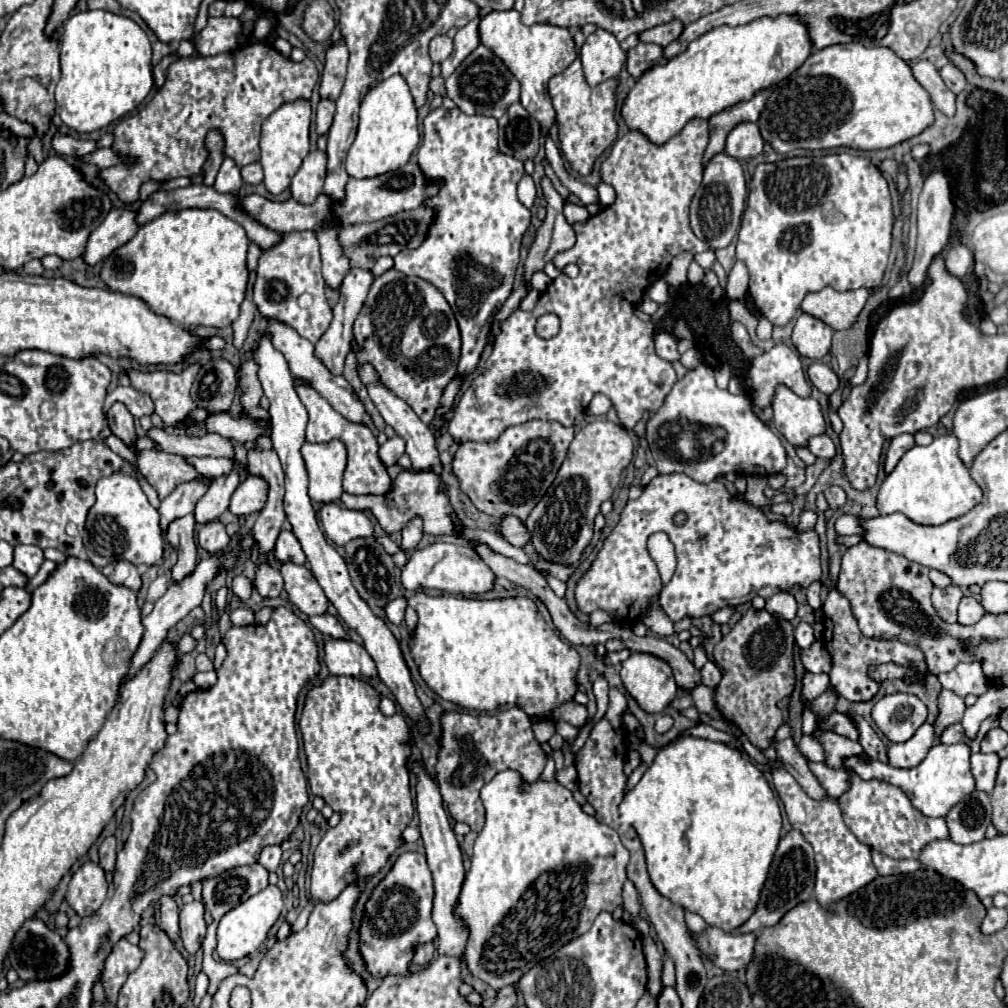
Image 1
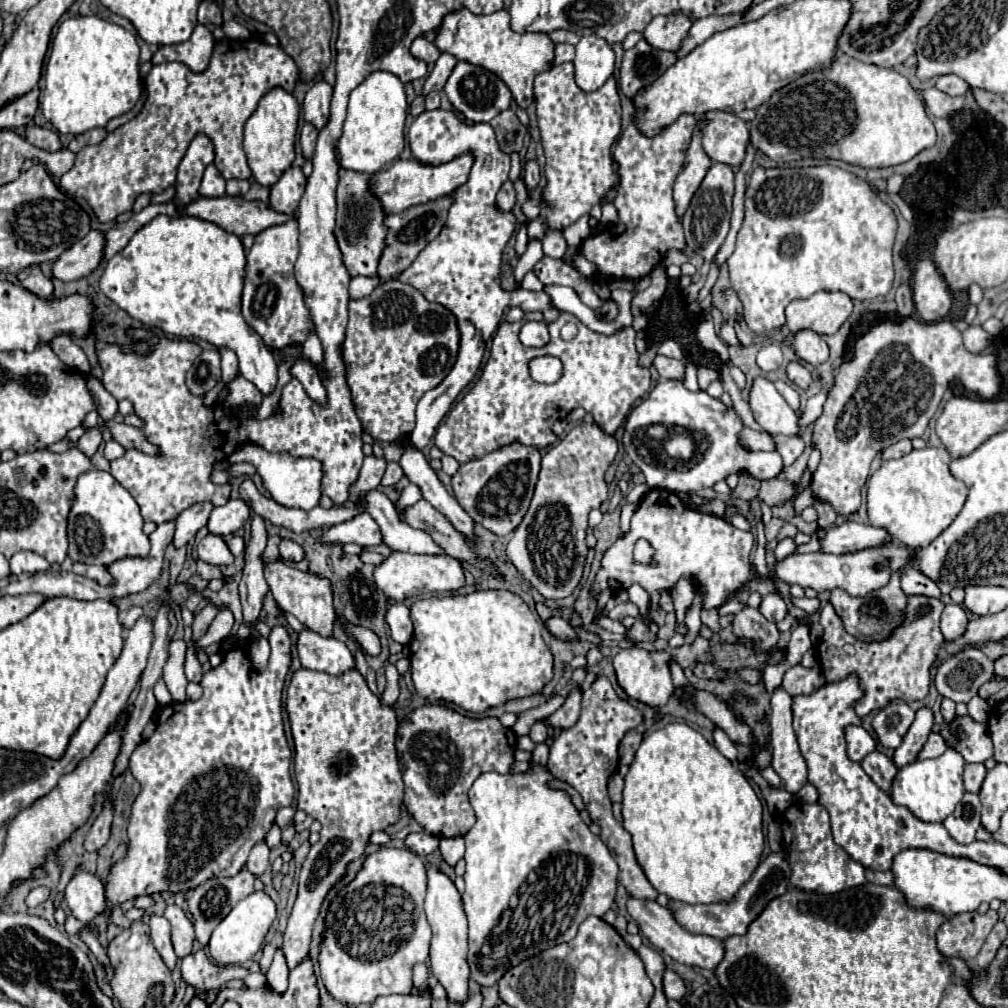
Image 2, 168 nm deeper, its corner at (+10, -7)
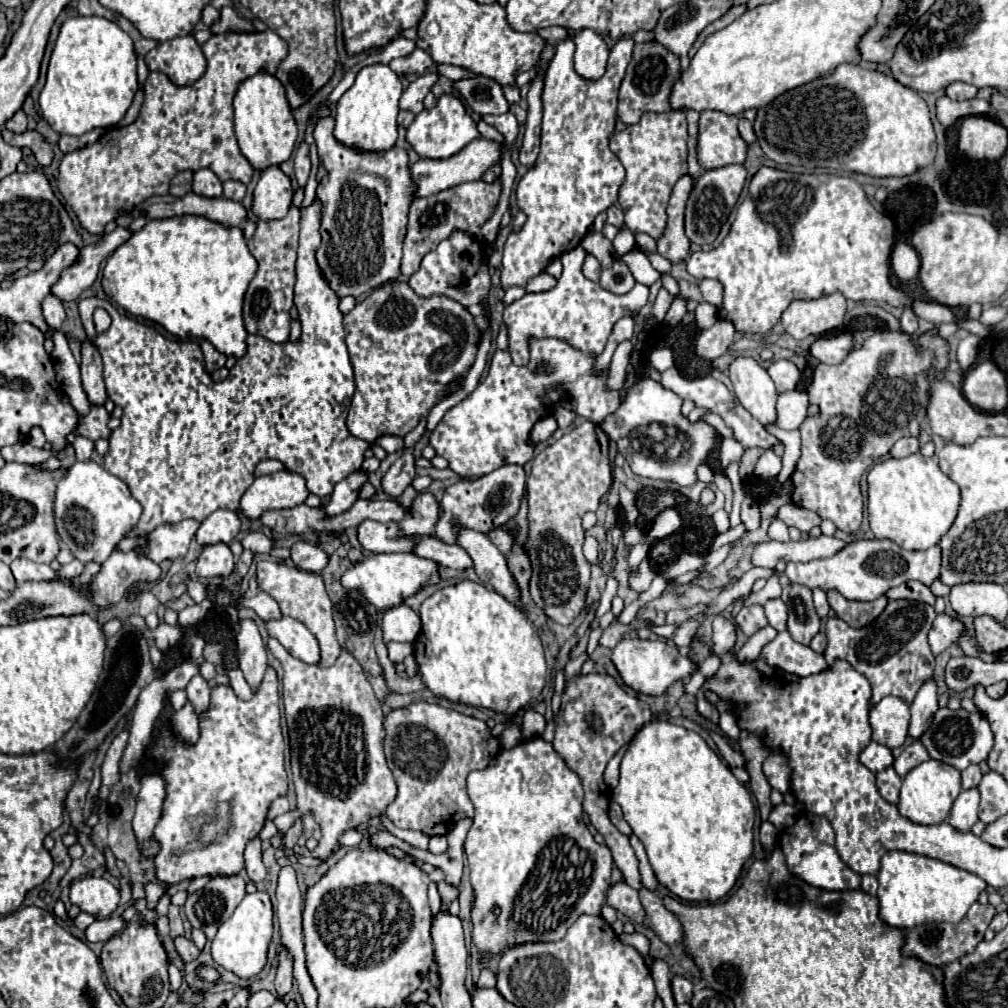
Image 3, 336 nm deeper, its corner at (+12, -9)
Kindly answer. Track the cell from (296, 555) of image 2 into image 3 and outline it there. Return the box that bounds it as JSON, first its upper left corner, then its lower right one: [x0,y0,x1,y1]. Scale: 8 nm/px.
[290,540,328,572]

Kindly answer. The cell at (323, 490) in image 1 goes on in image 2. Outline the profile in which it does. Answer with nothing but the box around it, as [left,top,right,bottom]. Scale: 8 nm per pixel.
[230,444,322,510]

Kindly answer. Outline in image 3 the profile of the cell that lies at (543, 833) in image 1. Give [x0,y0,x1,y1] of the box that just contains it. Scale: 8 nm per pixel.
[464,738,612,956]

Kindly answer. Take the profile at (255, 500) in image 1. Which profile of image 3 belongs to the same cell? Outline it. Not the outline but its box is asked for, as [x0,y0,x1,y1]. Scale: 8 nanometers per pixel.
[196,510,242,546]

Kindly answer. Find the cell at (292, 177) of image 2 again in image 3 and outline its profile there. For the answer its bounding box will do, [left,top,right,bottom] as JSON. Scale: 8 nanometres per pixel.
[252,166,294,220]

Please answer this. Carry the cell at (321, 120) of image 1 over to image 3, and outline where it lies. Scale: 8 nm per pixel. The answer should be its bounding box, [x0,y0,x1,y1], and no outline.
[294,142,310,186]

